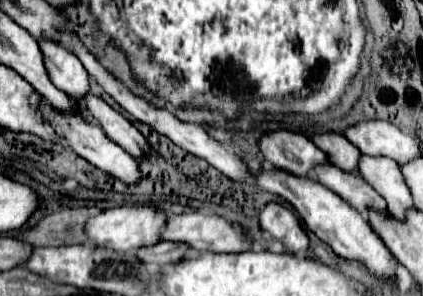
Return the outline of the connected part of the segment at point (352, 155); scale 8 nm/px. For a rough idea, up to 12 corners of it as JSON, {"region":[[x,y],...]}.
{"region":[[342,134],[310,140],[346,172],[356,172],[360,150]]}

